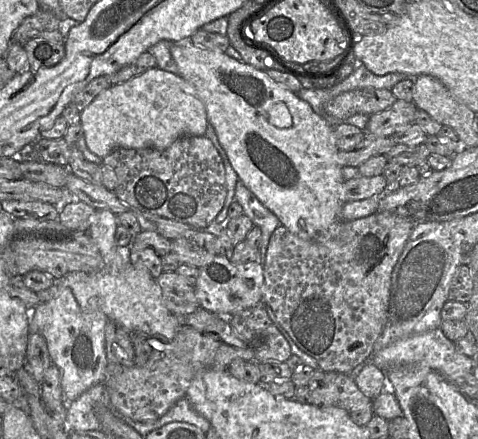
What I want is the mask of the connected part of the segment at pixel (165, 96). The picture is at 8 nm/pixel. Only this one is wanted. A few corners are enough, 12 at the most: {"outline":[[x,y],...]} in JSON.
{"outline":[[150,68],[80,112],[88,149],[165,150],[205,136],[180,74]]}

